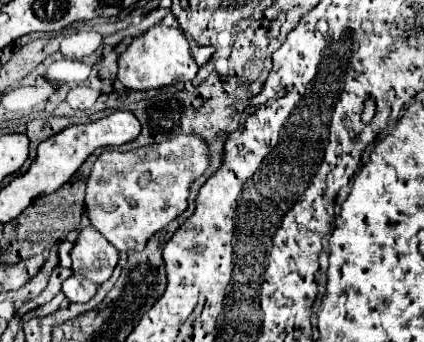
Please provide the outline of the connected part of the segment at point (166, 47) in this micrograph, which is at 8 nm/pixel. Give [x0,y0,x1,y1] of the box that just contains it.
[117,24,197,90]

